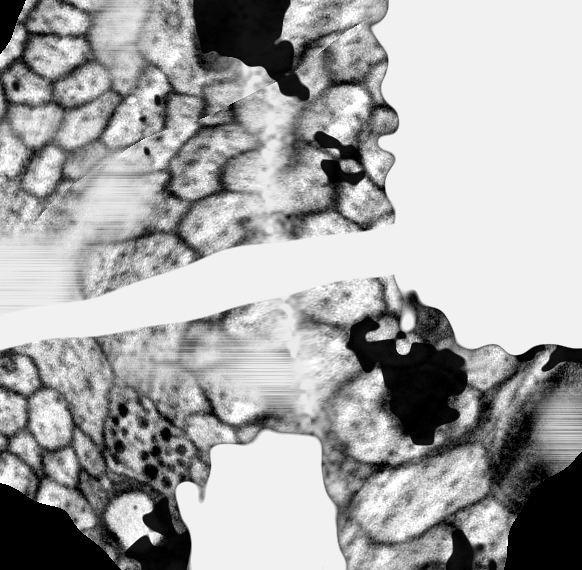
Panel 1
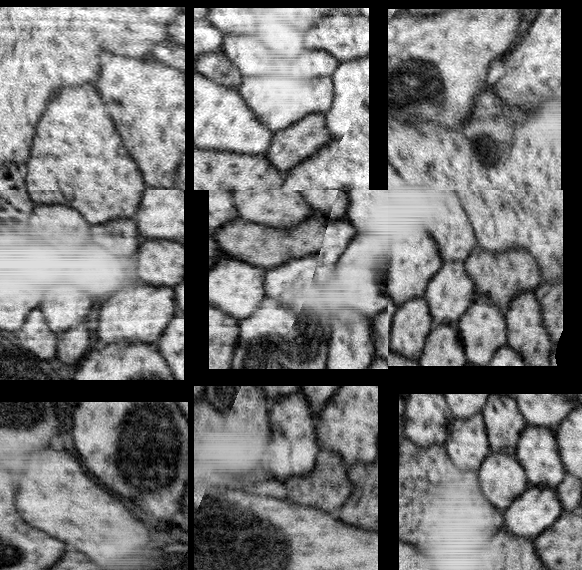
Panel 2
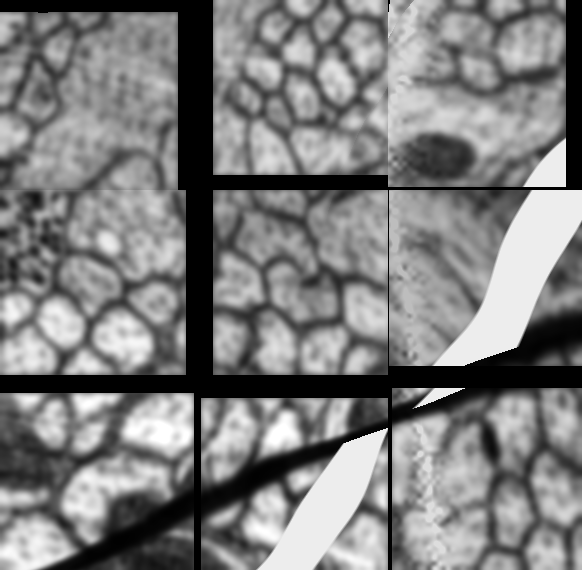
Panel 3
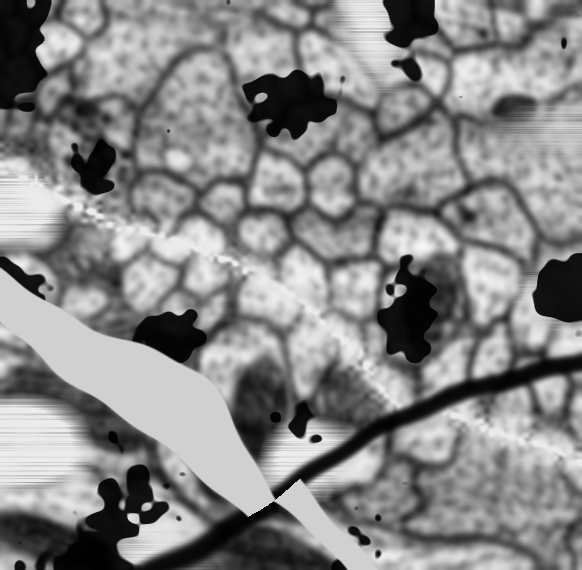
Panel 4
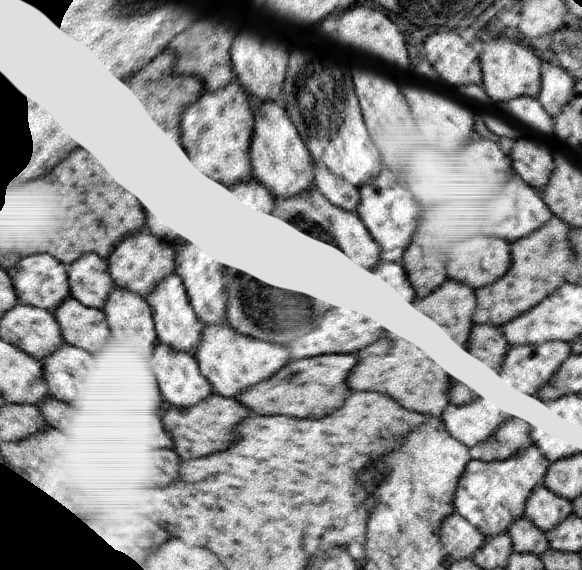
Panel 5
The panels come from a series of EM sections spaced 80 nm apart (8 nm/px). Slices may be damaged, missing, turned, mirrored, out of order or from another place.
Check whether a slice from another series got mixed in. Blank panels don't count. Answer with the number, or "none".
none

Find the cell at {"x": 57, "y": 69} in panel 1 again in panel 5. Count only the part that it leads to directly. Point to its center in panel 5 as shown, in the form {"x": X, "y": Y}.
{"x": 568, "y": 478}

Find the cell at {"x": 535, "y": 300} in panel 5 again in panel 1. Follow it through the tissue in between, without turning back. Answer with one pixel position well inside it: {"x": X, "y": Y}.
{"x": 196, "y": 166}

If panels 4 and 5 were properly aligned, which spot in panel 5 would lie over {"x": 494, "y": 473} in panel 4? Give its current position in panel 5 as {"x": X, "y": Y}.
{"x": 91, "y": 207}

